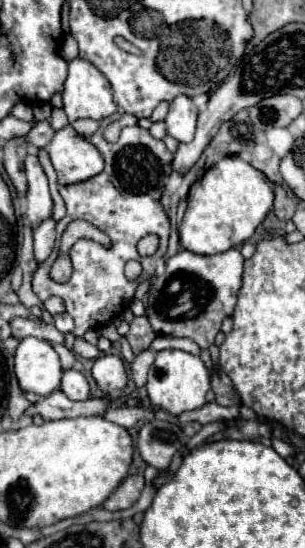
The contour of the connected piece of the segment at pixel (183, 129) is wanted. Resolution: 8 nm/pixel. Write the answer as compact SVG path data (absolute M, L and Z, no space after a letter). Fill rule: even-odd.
M178 96L172 100L170 112L164 122L168 126L170 136L174 136L178 142L190 142L194 138L196 118L198 118L198 108L194 106L192 98Z

